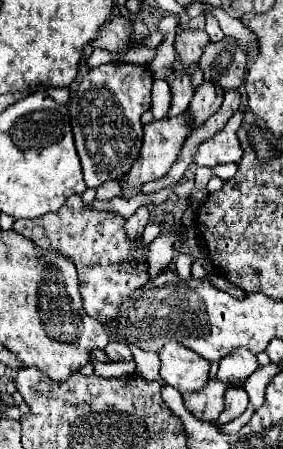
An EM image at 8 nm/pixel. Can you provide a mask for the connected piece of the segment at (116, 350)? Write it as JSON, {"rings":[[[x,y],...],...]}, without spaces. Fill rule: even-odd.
{"rings":[[[111,341],[111,343],[105,347],[105,353],[107,353],[107,357],[111,357],[113,361],[131,361],[131,359],[133,359],[131,349],[129,349],[129,345],[125,345],[125,343],[115,343],[115,341]]]}

